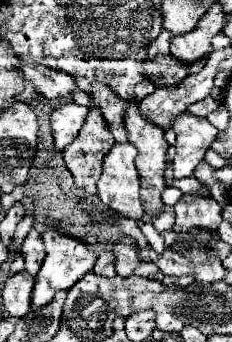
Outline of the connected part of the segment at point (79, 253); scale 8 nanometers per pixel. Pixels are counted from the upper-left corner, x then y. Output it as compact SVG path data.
M55 228L43 230L43 242L47 248L47 256L45 256L45 262L43 262L39 274L35 276L35 286L33 286L33 294L31 294L31 308L33 310L47 306L59 290L69 290L75 282L79 282L87 272L93 270L95 260L97 260L93 246L83 244L75 238L67 238Z

